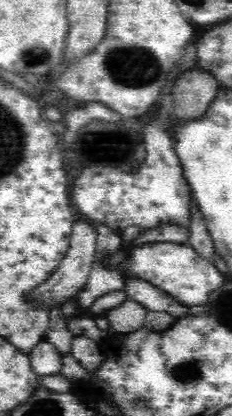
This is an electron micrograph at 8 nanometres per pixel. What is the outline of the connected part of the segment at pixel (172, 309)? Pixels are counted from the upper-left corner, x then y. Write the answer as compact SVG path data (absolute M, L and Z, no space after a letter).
M126 278L123 290L128 300L132 300L150 311L166 311L174 317L184 317L188 313L188 309L178 309L182 305L174 301L174 298L170 298L170 295L146 280Z

